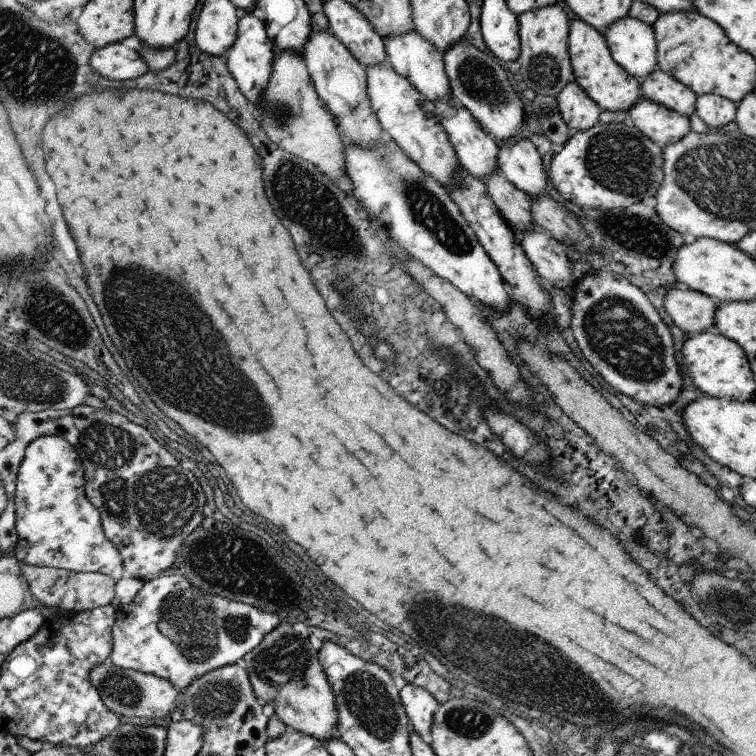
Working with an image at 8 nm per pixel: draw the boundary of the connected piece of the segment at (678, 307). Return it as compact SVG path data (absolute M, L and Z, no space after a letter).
M685 287L674 288L666 294L666 300L664 300L664 308L666 314L670 317L670 320L674 324L687 332L689 335L698 336L703 332L708 332L708 330L715 330L716 324L714 324L714 314L718 310L719 301L717 299L712 299L702 292L698 292Z

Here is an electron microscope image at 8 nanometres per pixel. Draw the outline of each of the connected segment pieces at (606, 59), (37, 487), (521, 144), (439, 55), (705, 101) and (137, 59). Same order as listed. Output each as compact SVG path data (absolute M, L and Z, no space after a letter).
M583 20L570 21L568 50L574 71L575 81L586 94L608 112L628 112L638 102L640 80L630 76L613 58L603 33Z
M42 435L29 444L17 474L18 542L13 555L27 565L102 573L117 582L125 575L124 561L117 545L105 535L101 511L86 496L85 482L81 454L65 437Z
M530 138L499 146L498 171L532 199L547 188L542 156Z
M415 30L401 34L400 36L386 36L383 38L384 48L388 56L388 64L398 73L398 76L406 78L424 98L433 103L438 100L453 100L448 76L444 68L444 53L439 51L428 40L424 40Z
M718 94L697 95L695 112L709 128L722 128L735 120L737 103Z
M122 41L96 49L90 58L90 66L102 78L120 82L138 78L148 72L144 58L138 51L125 46Z

